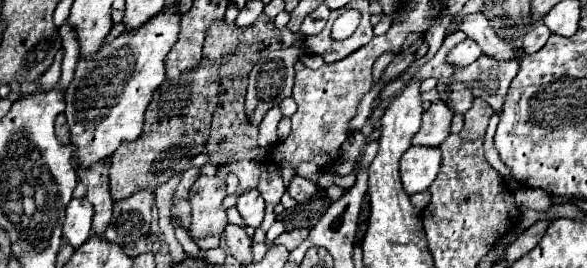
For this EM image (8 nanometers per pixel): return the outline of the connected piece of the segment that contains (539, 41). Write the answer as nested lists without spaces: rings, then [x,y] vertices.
[[[541,21],[533,23],[531,29],[525,33],[525,37],[523,37],[523,41],[521,41],[523,51],[525,51],[525,53],[535,53],[535,51],[539,51],[539,49],[545,45],[545,41],[549,39],[549,35],[551,35],[551,31],[549,31]]]

